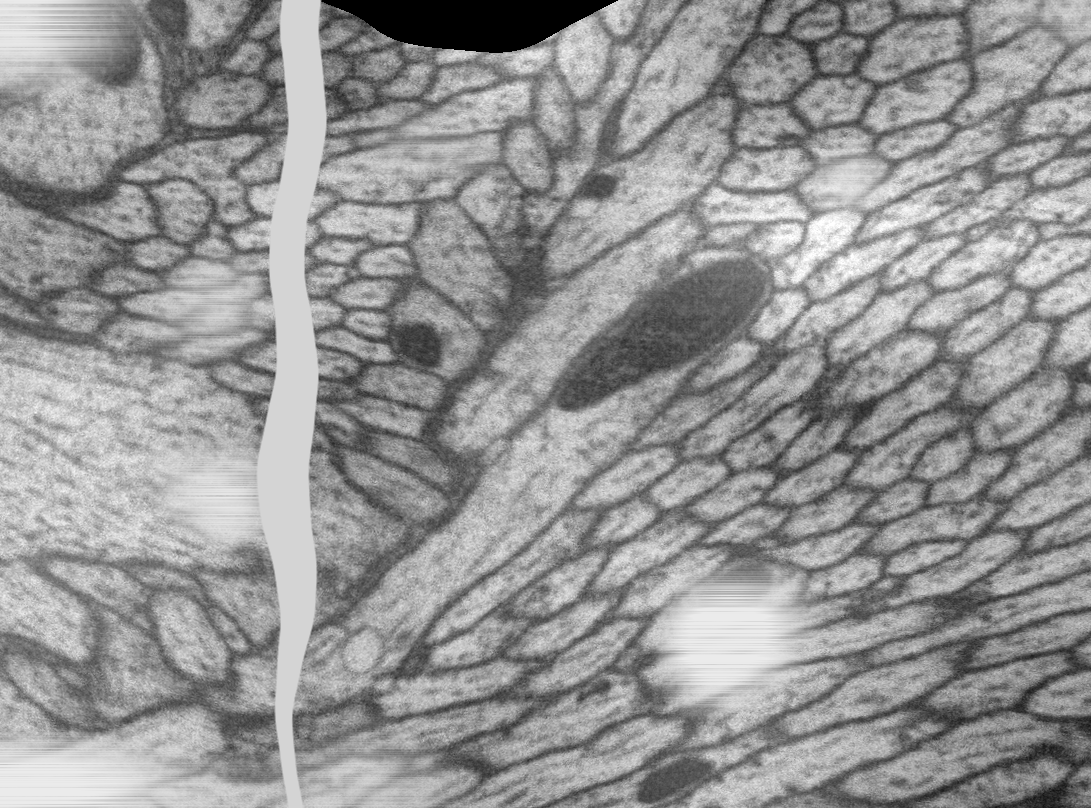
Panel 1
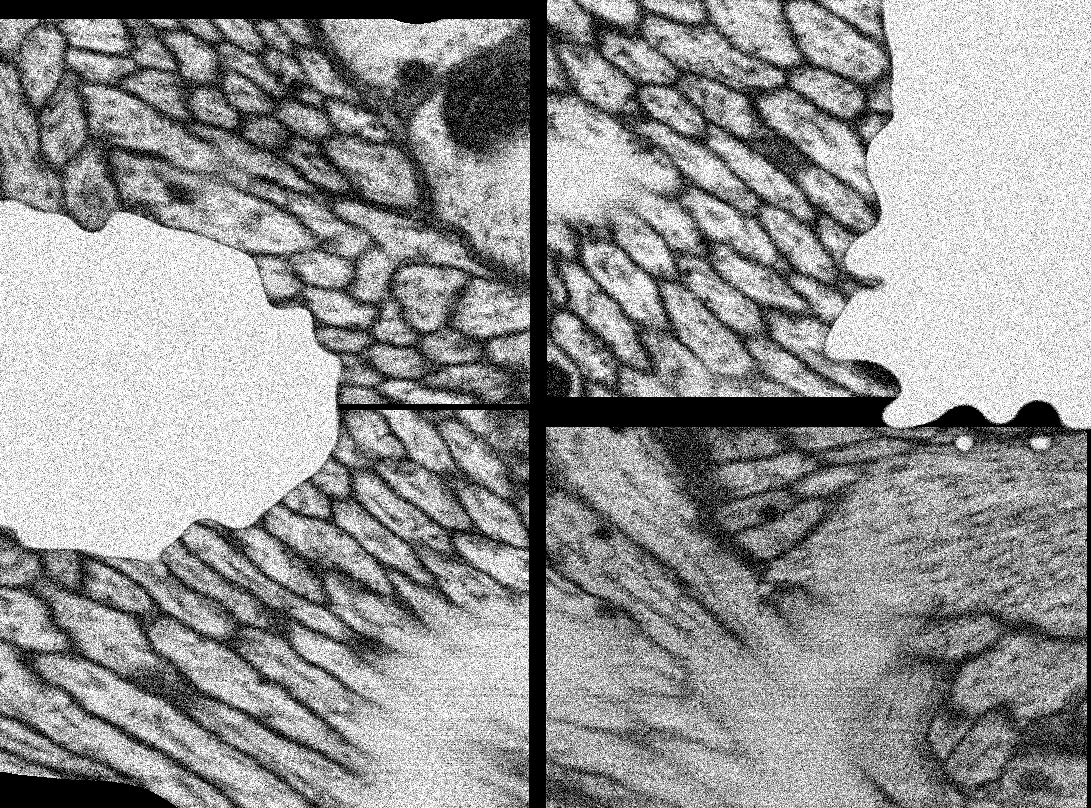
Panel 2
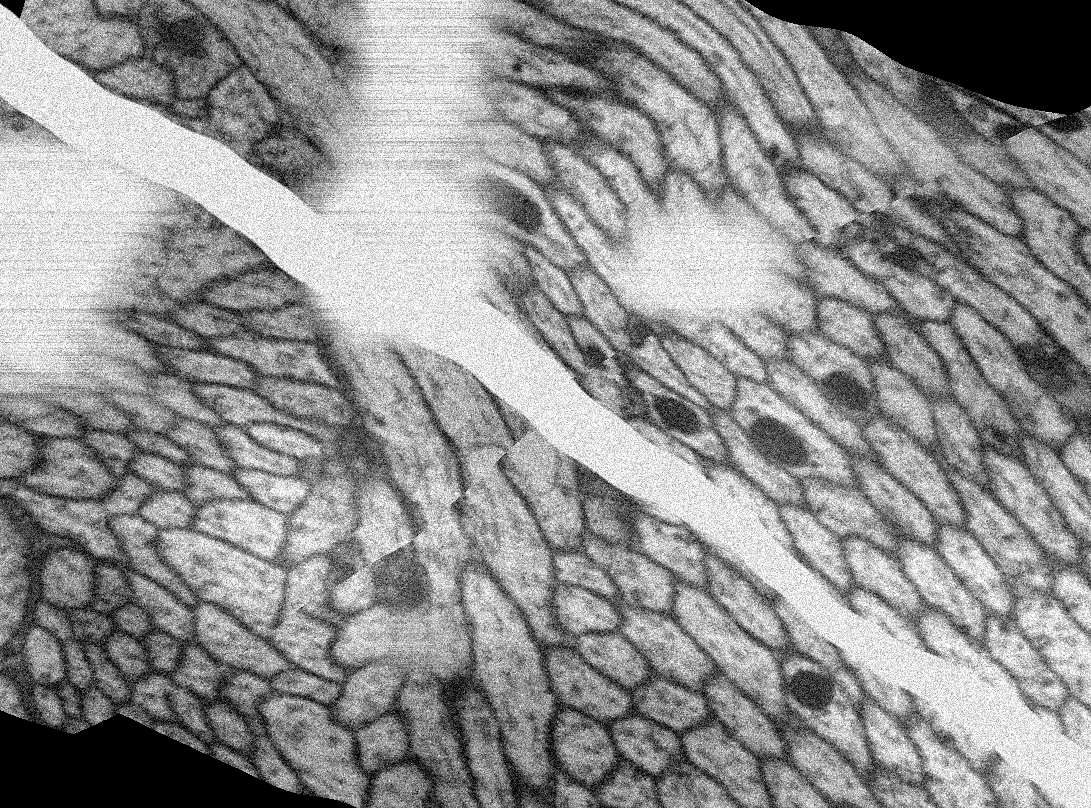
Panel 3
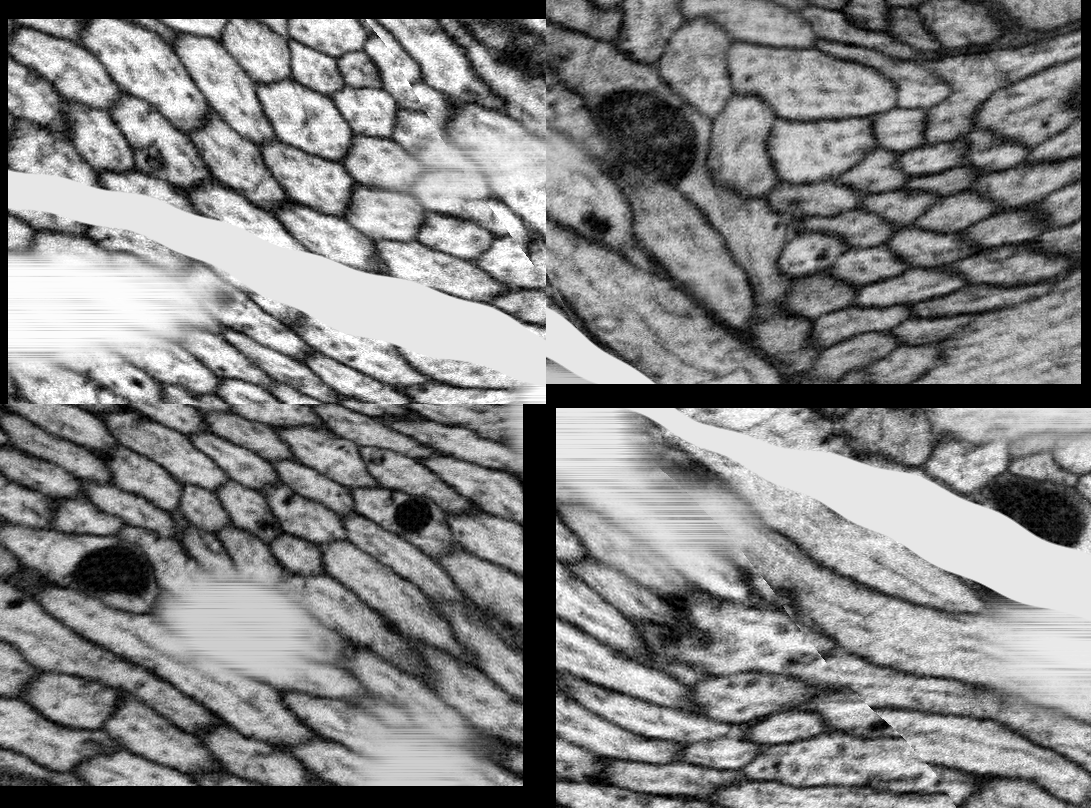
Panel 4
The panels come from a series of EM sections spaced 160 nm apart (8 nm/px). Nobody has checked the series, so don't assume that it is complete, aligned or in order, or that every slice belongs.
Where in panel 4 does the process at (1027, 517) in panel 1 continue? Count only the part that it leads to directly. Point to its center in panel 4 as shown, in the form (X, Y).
(173, 569)

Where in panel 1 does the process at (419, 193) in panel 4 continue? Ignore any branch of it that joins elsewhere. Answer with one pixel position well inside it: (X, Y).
(771, 126)

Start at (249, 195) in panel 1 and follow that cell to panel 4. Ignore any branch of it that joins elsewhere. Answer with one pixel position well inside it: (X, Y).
(902, 131)

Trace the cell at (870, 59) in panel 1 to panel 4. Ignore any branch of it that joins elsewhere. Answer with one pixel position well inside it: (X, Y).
(299, 117)

